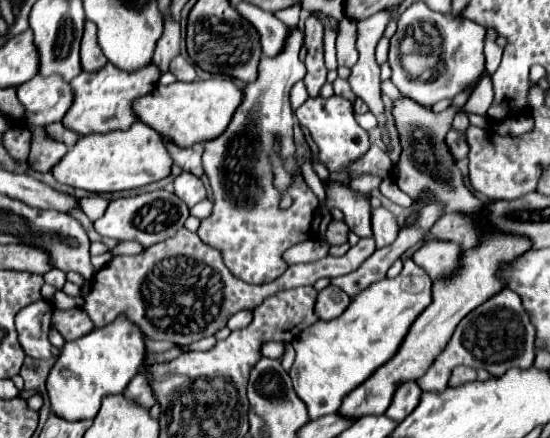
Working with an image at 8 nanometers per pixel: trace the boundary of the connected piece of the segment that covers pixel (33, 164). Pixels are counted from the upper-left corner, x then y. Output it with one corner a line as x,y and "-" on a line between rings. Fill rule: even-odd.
35,128
33,132
33,144
31,144
31,154
27,158
27,164
35,172
49,172
67,152
65,144
55,142
45,136
43,128

